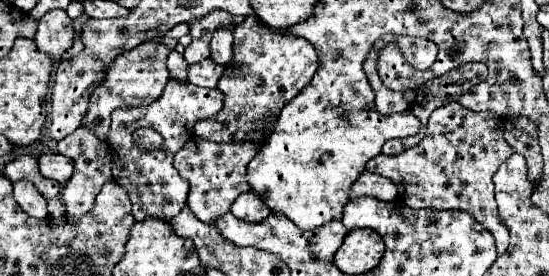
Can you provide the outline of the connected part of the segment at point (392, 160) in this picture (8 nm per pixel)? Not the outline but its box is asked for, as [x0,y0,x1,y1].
[369,103,515,253]

